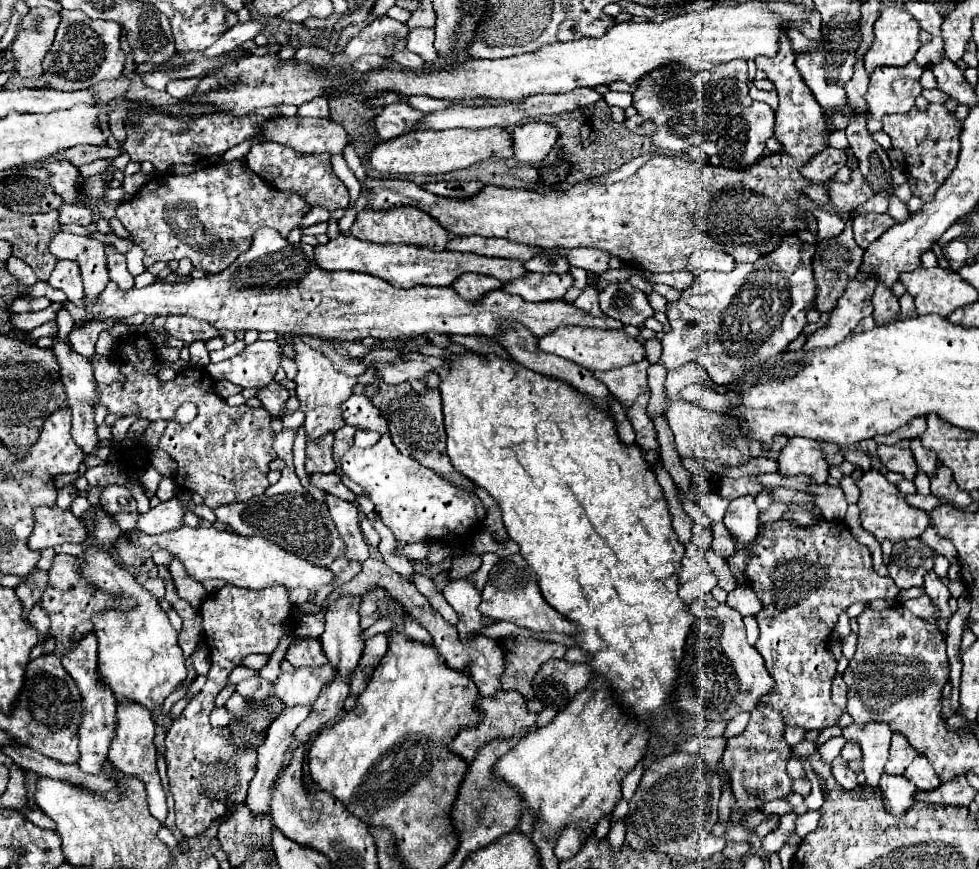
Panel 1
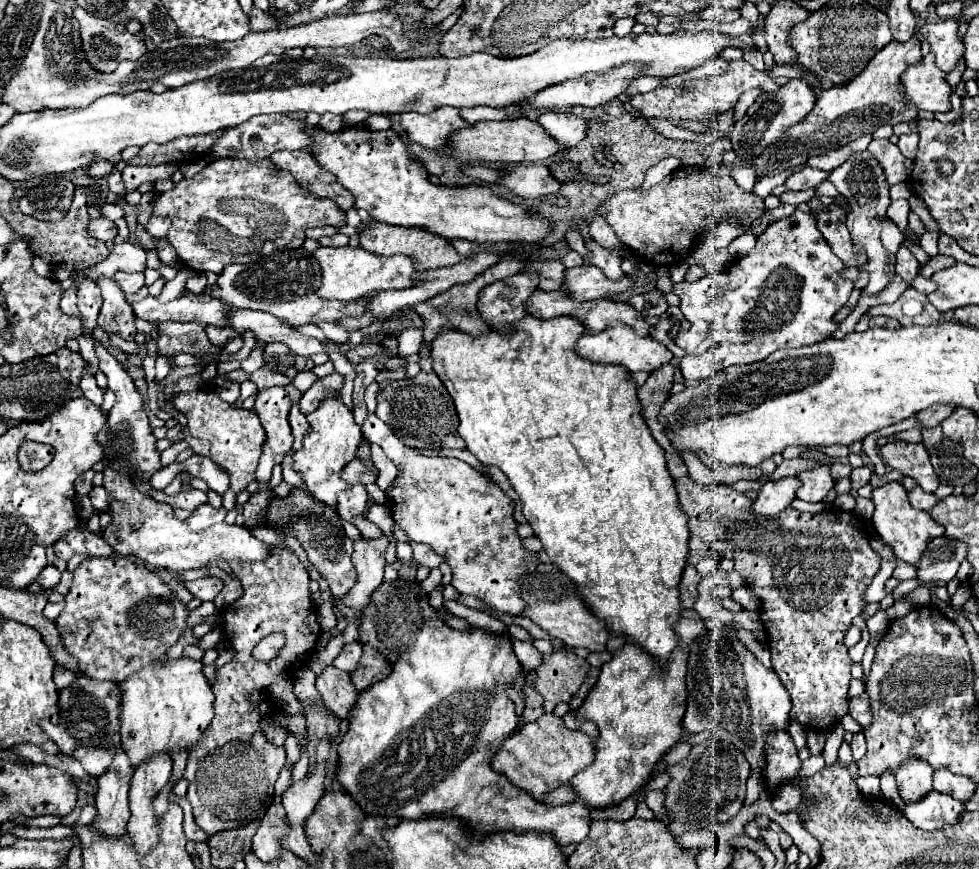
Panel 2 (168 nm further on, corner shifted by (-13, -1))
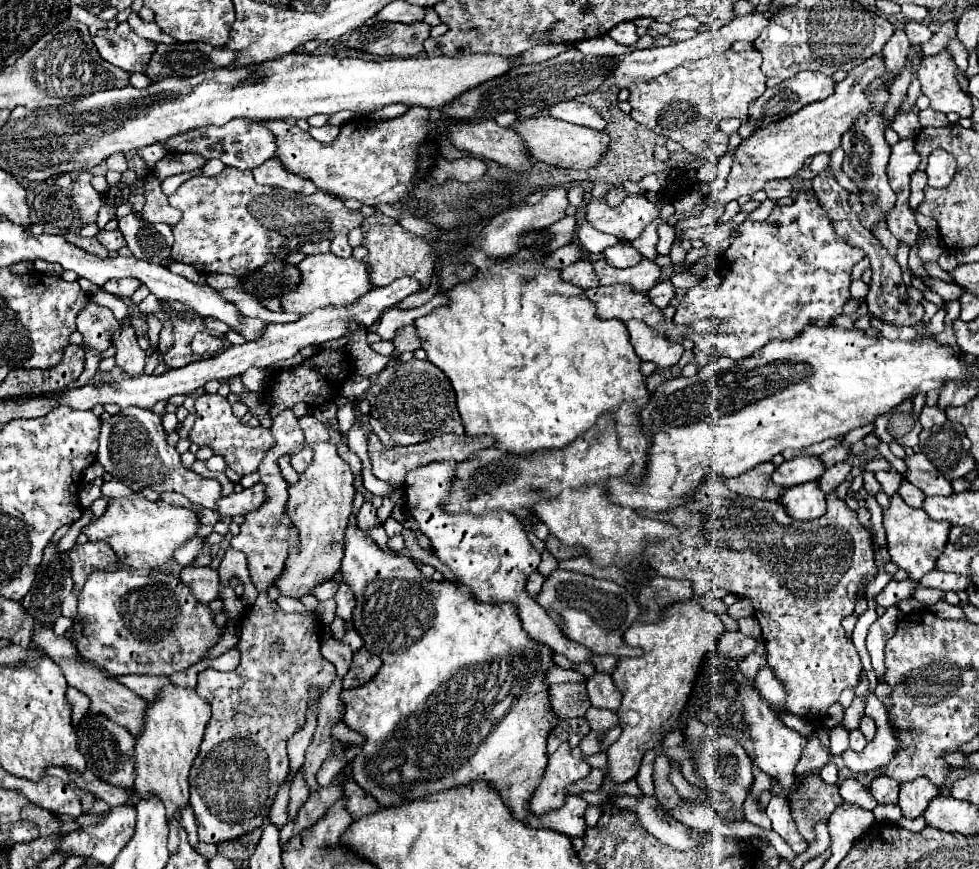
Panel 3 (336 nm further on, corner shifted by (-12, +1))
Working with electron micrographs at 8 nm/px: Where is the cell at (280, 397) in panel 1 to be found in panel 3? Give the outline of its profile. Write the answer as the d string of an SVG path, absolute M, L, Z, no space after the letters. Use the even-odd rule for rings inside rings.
M312 414L300 416L298 418L298 426L302 428L304 438L306 438L308 444L314 444L314 442L320 442L320 440L326 440L328 438L326 426L322 426L322 422L318 422Z

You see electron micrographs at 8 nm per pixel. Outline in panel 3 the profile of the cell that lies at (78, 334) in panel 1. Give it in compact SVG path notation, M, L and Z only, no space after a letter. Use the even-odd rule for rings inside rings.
M128 406L122 408L120 414L110 416L106 422L102 422L98 462L104 466L106 472L114 476L114 480L130 486L134 492L140 492L146 486L156 492L180 492L190 502L196 502L210 510L214 510L216 500L220 498L218 480L210 480L182 468L180 454L170 448L166 441L162 418L152 410Z

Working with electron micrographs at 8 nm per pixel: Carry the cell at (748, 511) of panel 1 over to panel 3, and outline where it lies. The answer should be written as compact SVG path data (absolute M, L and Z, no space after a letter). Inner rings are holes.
M802 456L802 458L786 460L782 466L778 466L772 474L772 480L780 488L790 488L790 486L816 480L822 476L822 472L824 472L824 466L818 456L810 456L810 458Z

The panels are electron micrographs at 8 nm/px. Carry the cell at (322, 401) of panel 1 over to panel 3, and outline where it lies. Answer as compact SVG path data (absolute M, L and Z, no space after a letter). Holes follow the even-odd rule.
M326 402L326 406L316 406L312 414L326 424L330 440L316 442L312 446L314 450L312 462L300 474L298 482L288 486L290 500L286 506L286 514L298 528L300 548L294 554L290 554L286 562L286 574L282 574L282 578L278 578L276 582L276 586L286 596L310 594L312 586L320 584L322 580L330 580L338 572L342 550L344 550L344 530L348 526L348 518L352 514L352 500L356 494L350 466L338 454L338 444L342 442L342 434L330 424L330 420L336 418L336 404Z

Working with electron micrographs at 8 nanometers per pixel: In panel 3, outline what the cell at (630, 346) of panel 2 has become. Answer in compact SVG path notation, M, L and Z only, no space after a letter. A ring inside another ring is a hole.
M628 320L626 328L630 336L630 344L634 346L640 360L654 362L658 368L670 368L680 360L684 348L680 344L670 344L660 334L654 334L654 330L648 330L644 322Z

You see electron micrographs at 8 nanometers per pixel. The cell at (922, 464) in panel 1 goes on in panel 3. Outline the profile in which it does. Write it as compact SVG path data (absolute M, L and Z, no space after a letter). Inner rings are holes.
M924 406L922 414L920 414L920 424L924 430L930 430L934 426L942 426L946 422L946 414L942 410L938 410L936 406L934 408L928 408Z

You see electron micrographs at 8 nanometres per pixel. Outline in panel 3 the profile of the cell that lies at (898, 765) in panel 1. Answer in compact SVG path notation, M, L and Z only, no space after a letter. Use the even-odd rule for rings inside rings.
M920 776L916 780L900 784L898 806L902 808L904 818L918 818L922 814L922 810L926 808L926 802L930 802L930 798L934 798L938 794L940 794L940 788L936 784L932 784L928 778Z

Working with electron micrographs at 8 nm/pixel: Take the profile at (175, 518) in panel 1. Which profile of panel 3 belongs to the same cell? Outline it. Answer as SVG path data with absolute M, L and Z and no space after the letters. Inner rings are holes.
M254 484L252 488L248 490L242 490L240 494L230 494L226 498L220 498L218 500L218 508L216 512L220 514L220 518L226 518L226 516L244 516L248 514L250 510L256 510L260 504L262 504L262 498L264 498L264 490L262 490L262 484Z

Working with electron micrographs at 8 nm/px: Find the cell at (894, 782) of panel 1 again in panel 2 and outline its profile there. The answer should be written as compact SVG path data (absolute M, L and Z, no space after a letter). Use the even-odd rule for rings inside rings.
M929 792L923 800L905 804L903 810L907 820L921 830L939 830L943 826L957 824L963 812L963 802L939 792Z

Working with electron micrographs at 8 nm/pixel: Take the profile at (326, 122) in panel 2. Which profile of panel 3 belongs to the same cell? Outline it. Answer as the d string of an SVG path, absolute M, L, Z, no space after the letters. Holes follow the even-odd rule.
M326 124L326 126L320 126L320 128L310 128L310 134L312 134L312 138L316 138L320 142L330 142L338 136L338 130L340 130L338 126Z

